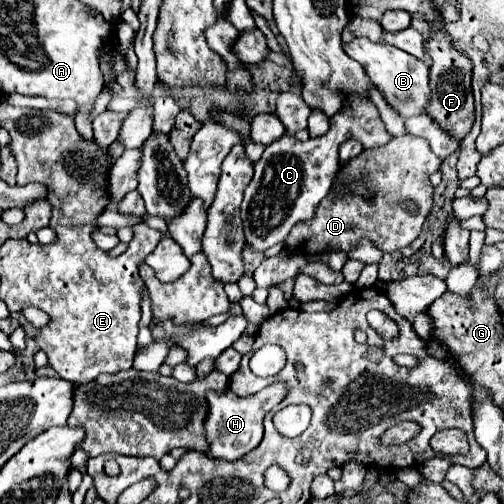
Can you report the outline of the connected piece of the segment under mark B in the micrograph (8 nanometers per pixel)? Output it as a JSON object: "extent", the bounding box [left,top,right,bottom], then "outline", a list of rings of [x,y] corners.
{"extent":[344,36,430,118],"outline":[[[364,36],[354,38],[352,42],[344,44],[344,52],[366,68],[370,82],[374,86],[382,88],[382,94],[386,96],[386,100],[394,106],[394,110],[400,116],[410,118],[410,116],[416,116],[418,112],[426,110],[428,96],[430,96],[430,92],[428,92],[428,66],[422,60],[398,50],[396,46],[390,46],[384,42],[370,42]]]}

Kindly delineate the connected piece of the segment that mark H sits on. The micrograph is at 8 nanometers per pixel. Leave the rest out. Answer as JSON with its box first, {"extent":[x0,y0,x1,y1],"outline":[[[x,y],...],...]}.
{"extent":[204,382,286,460],"outline":[[[276,382],[262,392],[254,396],[238,396],[230,388],[224,390],[208,390],[206,392],[206,402],[208,402],[208,414],[204,420],[204,432],[206,432],[206,442],[208,448],[204,450],[206,456],[216,458],[216,460],[236,460],[242,458],[250,448],[256,448],[262,440],[262,420],[266,412],[272,410],[282,398],[286,396],[286,384]]]}

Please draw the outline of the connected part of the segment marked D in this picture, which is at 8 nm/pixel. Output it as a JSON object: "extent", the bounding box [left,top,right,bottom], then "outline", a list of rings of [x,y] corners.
{"extent":[286,136,442,254],"outline":[[[398,136],[392,138],[382,152],[370,152],[364,150],[358,158],[354,158],[348,166],[342,168],[340,180],[350,182],[364,178],[370,188],[376,190],[372,202],[360,196],[346,196],[336,198],[328,194],[322,204],[318,206],[318,212],[314,220],[296,224],[286,238],[286,248],[296,250],[298,254],[310,252],[312,240],[312,254],[324,254],[332,250],[350,250],[362,236],[368,236],[376,248],[382,252],[394,252],[398,248],[408,246],[420,232],[426,216],[432,208],[432,184],[430,174],[434,174],[440,168],[442,160],[430,150],[428,142],[424,138],[416,136]]]}

